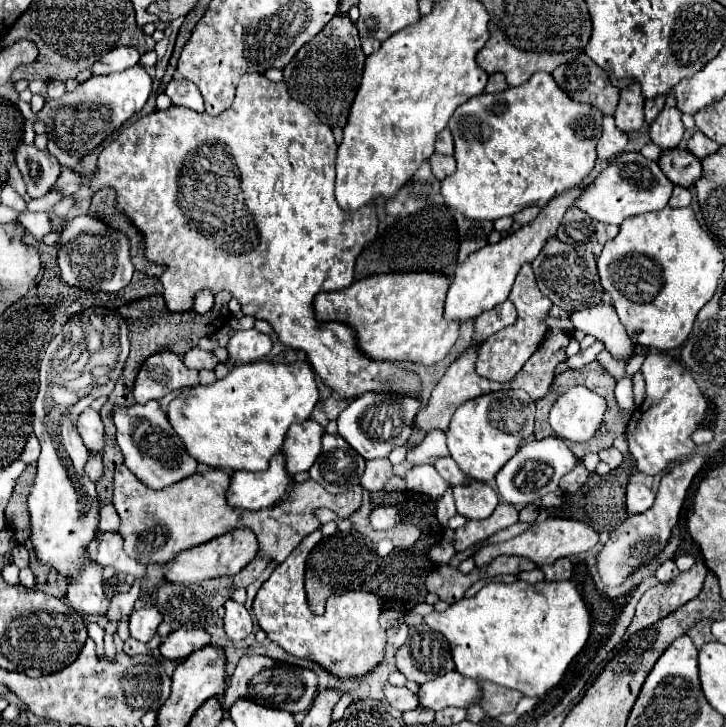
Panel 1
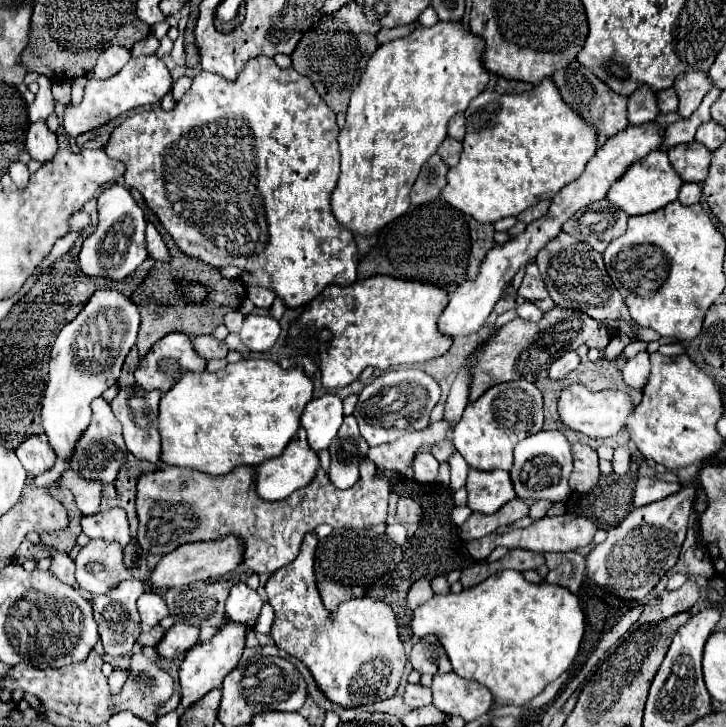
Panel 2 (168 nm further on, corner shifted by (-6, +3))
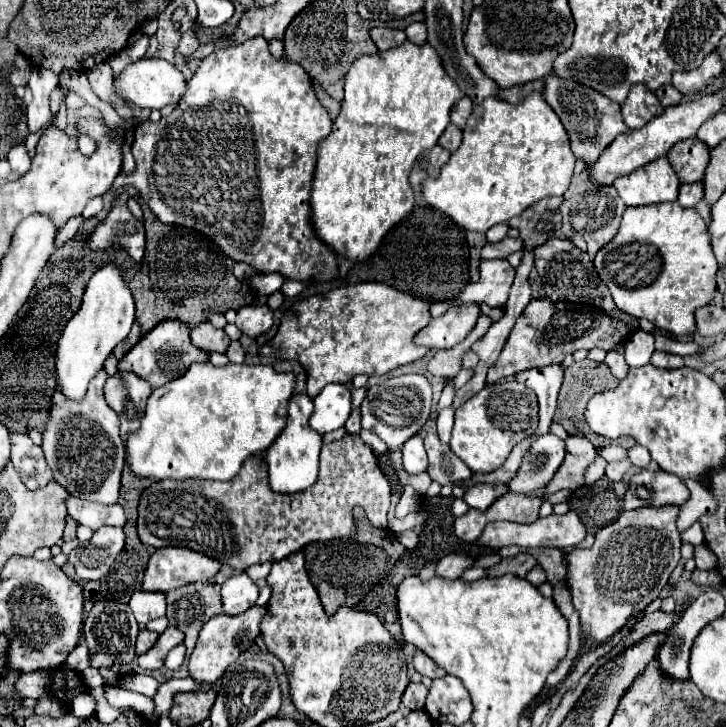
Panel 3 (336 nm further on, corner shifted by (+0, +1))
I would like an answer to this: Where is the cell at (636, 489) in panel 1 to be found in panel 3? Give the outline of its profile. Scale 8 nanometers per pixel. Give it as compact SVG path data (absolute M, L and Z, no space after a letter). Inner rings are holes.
M641 470L633 474L623 498L625 510L637 510L643 506L681 506L689 498L685 482L669 472Z

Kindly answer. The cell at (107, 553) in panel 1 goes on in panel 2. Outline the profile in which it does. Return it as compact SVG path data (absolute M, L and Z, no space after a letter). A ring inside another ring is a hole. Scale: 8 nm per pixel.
M113 508L107 512L97 512L93 516L81 518L81 528L89 538L115 540L121 548L127 548L131 542L129 522L121 508Z

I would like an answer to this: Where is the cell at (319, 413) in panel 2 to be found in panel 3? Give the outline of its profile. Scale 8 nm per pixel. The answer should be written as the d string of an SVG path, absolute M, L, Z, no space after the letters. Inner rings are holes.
M331 384L313 398L315 410L311 414L311 428L325 434L343 426L351 414L351 390L347 384Z

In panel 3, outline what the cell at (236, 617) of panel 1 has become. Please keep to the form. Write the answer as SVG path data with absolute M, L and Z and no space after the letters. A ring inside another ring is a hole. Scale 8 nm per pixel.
M241 572L223 582L221 596L223 596L223 612L229 616L237 616L255 604L259 596L259 588L247 576L247 572Z

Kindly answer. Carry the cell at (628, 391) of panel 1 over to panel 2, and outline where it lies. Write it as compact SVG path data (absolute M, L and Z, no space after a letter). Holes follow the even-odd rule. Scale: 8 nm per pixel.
M641 352L637 354L635 358L631 358L625 368L623 368L623 382L629 386L629 388L635 388L635 390L643 390L647 380L649 380L649 354L647 352Z

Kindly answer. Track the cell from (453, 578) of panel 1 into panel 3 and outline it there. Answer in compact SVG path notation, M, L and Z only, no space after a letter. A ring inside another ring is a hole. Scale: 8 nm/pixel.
M517 554L513 558L503 558L499 564L491 566L487 570L489 576L503 576L503 574L515 574L519 578L525 578L527 572L537 564L537 560L531 554Z

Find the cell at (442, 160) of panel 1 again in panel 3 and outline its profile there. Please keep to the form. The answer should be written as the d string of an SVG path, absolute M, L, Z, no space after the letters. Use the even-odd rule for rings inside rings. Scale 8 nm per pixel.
M449 124L445 128L445 132L441 134L441 138L439 138L439 144L445 146L449 152L455 152L459 148L459 144L461 144L461 138L463 138L463 132L457 126Z

